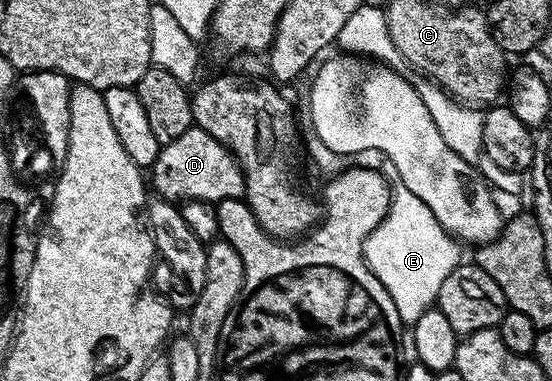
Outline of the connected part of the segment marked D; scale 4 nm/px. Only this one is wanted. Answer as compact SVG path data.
M196 127L184 131L179 139L161 147L151 166L151 173L152 192L174 203L216 203L223 199L244 198L245 195L245 176L241 173L241 164L233 158L233 152L226 145L220 145L211 135L207 135L207 131Z

